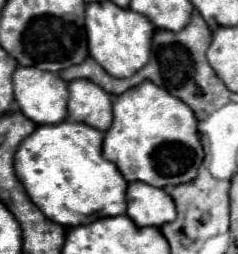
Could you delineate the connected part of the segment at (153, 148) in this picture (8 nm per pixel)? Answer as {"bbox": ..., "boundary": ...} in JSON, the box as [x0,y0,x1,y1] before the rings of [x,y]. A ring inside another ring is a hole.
{"bbox":[104,81,204,187],"boundary":[[[144,81],[116,99],[114,123],[104,137],[104,157],[116,163],[126,181],[144,181],[154,187],[188,183],[196,179],[204,159],[196,125],[198,119],[184,101],[152,81]]]}

